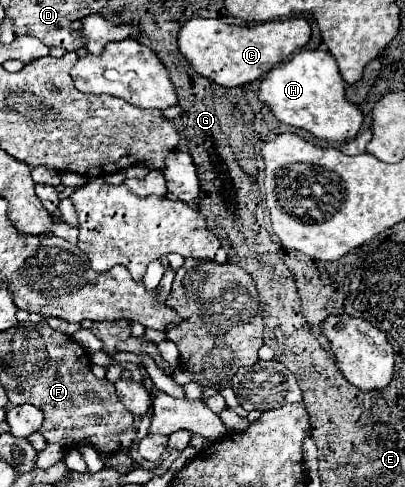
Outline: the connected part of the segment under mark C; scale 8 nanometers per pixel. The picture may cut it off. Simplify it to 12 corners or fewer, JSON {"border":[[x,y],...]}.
{"border":[[191,17],[181,55],[221,87],[263,79],[305,47],[301,17],[253,27]]}

